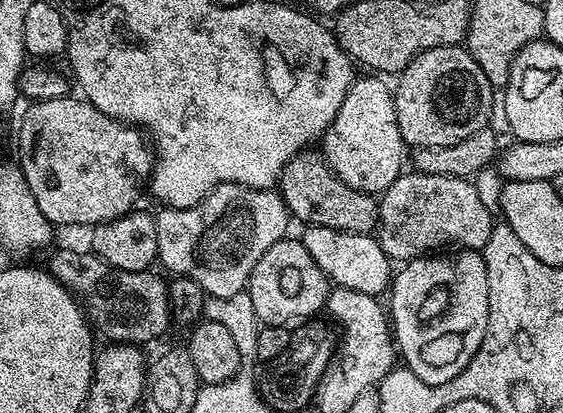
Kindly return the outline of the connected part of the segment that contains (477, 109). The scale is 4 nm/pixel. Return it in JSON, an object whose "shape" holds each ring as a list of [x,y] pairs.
{"shape":[[[466,46],[438,47],[421,53],[399,72],[397,82],[393,87],[397,125],[408,148],[457,145],[469,133],[488,126],[493,88]]]}

